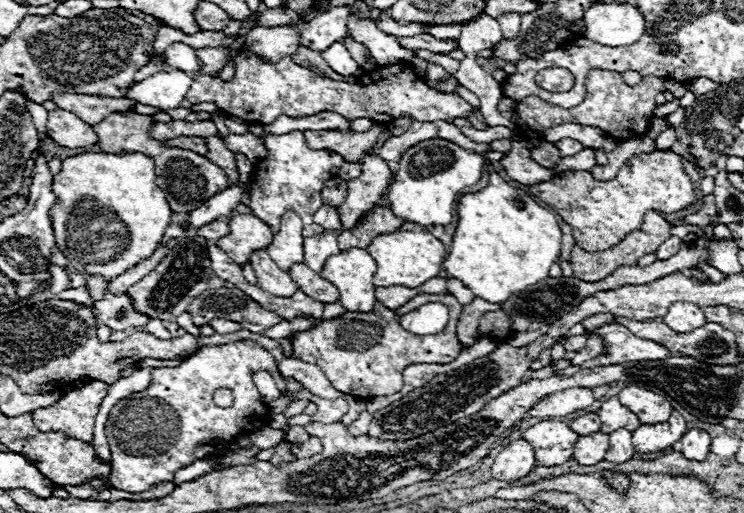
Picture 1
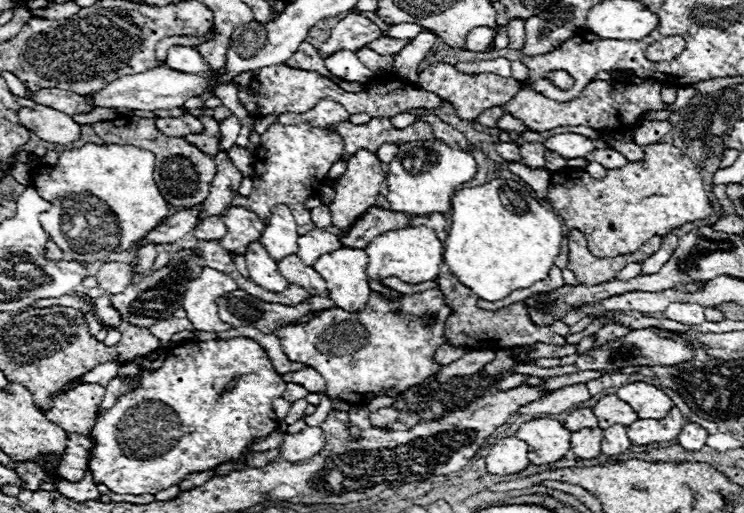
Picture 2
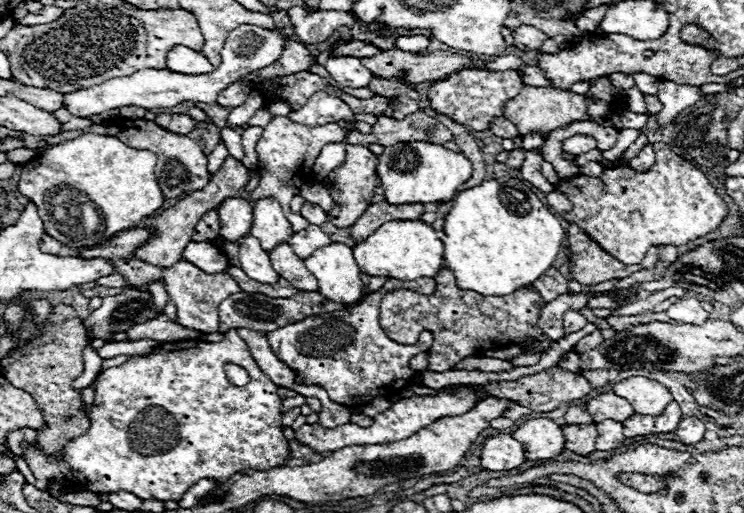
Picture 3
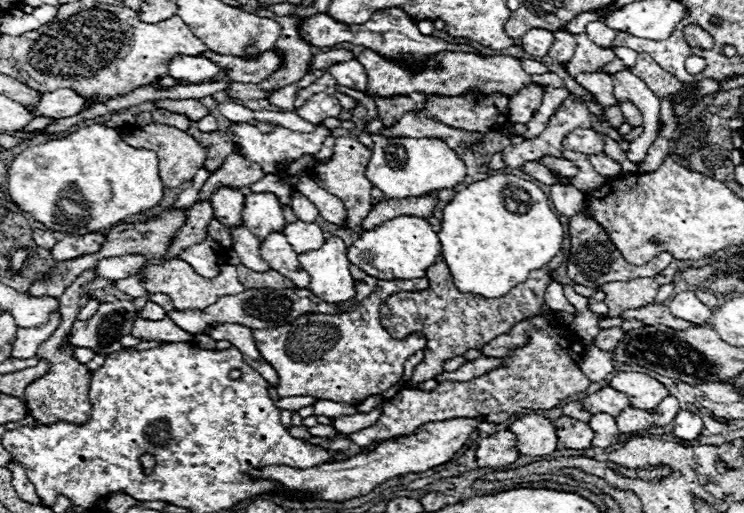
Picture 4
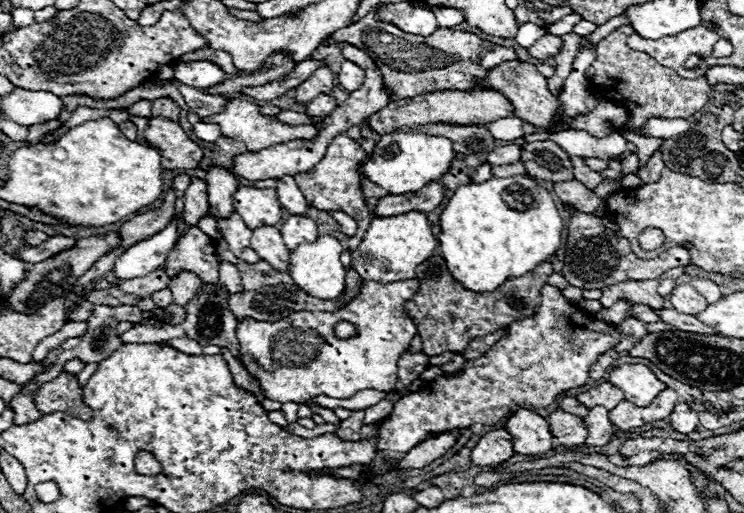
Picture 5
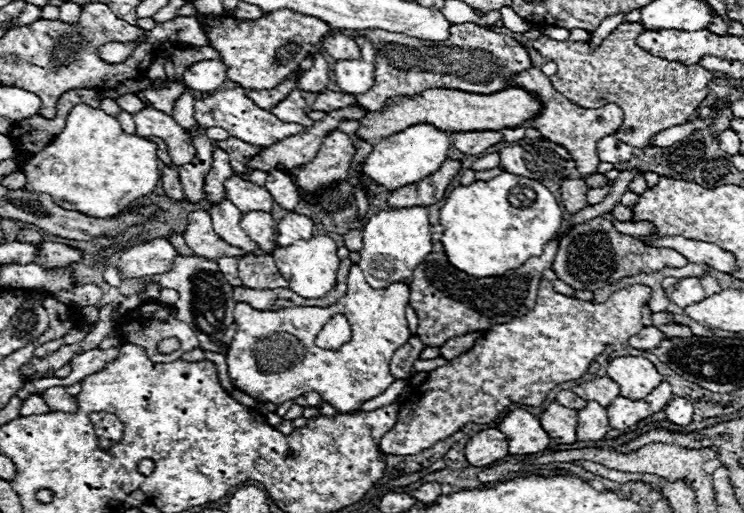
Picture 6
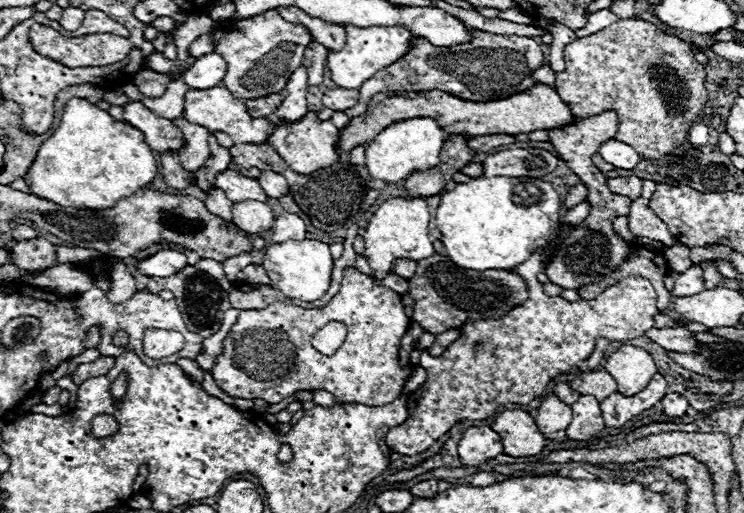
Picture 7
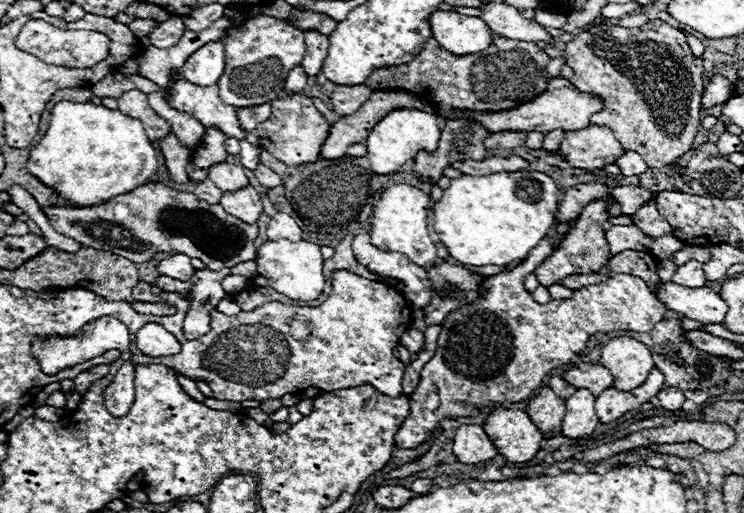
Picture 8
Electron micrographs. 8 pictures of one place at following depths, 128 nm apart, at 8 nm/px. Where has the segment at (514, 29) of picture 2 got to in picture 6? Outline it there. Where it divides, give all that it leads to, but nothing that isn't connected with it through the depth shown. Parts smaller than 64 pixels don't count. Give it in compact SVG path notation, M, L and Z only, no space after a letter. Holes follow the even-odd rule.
M624 22L594 50L588 42L556 42L548 36L534 42L534 48L542 56L557 64L556 74L550 76L554 88L580 108L618 104L624 110L624 122L614 136L640 150L652 148L652 138L660 130L690 122L692 114L706 98L708 82L712 80L712 72L704 70L700 64L684 66L642 50L636 38L644 30L640 22Z

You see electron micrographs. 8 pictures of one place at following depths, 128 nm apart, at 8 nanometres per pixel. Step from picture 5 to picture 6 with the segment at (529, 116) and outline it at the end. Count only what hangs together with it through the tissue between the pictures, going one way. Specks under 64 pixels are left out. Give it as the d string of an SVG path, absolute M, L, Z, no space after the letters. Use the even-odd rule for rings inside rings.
M530 68L528 72L522 72L520 76L516 76L512 86L524 88L524 90L540 96L540 100L544 104L542 112L534 120L530 120L526 124L526 128L536 128L542 134L544 140L550 140L550 142L560 144L562 148L566 148L570 152L572 160L576 162L576 170L578 170L580 178L592 176L596 172L598 164L600 164L600 160L596 156L596 142L604 136L614 134L620 128L620 124L624 120L622 110L616 104L606 104L604 108L592 108L592 110L576 108L576 104L572 104L560 92L554 90L550 78L540 68Z

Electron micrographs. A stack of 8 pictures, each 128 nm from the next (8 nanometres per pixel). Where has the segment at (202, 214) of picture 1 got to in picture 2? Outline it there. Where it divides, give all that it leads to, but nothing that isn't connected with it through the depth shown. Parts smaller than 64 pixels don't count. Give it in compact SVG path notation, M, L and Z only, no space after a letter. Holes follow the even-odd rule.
M198 206L194 208L186 208L176 212L174 216L164 218L152 232L148 232L146 238L142 238L134 250L146 246L146 244L172 244L176 240L180 240L184 234L192 232L198 224Z

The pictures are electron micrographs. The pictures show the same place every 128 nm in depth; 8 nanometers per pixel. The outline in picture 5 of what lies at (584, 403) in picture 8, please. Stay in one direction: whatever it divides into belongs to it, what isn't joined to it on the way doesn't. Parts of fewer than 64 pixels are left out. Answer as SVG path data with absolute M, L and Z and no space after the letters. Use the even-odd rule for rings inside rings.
M594 406L588 416L584 416L584 426L588 430L586 444L590 446L604 446L612 440L612 424L608 418L608 410L602 406Z

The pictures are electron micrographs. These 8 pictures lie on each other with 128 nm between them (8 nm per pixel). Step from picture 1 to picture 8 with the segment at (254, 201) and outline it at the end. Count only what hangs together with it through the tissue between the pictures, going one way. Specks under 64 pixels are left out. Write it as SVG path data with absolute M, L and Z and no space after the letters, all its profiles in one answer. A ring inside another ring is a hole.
M180 76L168 90L166 102L180 112L192 112L192 116L196 116L206 128L216 126L226 136L236 136L238 140L246 136L246 132L238 124L236 108L220 100L216 84L196 86Z

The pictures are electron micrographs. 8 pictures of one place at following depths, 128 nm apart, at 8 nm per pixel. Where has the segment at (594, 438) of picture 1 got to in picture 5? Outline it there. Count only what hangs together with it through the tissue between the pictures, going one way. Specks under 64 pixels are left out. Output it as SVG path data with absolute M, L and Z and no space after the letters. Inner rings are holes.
M558 408L546 420L548 420L552 436L558 438L562 446L570 448L570 446L584 444L588 432L586 432L586 426L584 426L580 416L574 416L574 414L564 412L562 408Z

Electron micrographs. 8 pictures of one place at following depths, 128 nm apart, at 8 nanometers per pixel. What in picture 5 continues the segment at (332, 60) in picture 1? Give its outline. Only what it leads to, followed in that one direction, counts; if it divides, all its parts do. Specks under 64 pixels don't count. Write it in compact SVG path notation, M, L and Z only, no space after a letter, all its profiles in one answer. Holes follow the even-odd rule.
M344 60L342 66L340 66L340 72L338 72L338 84L348 90L348 92L354 92L358 88L362 88L364 84L364 70L358 68L356 64Z

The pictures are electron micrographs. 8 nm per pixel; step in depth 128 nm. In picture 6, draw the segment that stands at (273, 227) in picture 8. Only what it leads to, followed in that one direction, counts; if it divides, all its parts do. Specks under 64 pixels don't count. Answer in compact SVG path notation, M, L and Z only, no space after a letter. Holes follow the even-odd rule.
M288 212L276 226L276 242L278 246L290 246L296 240L310 240L312 228L314 222L308 216Z

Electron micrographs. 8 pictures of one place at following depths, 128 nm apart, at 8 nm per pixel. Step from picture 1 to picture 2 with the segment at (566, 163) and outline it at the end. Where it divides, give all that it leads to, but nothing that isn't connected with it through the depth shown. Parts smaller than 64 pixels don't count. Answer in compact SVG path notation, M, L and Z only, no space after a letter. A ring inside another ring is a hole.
M602 148L602 150L596 150L596 152L590 152L590 154L586 156L586 160L588 160L588 162L592 162L592 160L602 162L608 170L612 170L612 168L620 168L620 166L628 164L628 160L626 160L620 152L614 152L614 150L608 150L608 148Z

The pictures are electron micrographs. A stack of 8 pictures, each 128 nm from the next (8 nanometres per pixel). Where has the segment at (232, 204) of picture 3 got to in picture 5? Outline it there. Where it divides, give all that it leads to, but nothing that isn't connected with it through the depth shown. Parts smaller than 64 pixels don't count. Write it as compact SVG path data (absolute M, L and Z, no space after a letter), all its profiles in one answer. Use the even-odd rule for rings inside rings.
M212 166L206 172L206 184L208 184L208 202L210 202L210 214L216 216L228 216L228 212L234 210L232 206L232 194L238 188L236 176L224 168L224 166Z

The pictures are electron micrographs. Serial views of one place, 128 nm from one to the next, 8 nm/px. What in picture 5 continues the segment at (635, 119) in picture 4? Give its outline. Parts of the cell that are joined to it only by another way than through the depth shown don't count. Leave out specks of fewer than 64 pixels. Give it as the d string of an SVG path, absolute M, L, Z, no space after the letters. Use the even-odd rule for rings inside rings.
M624 132L624 136L638 148L638 158L640 158L640 168L642 166L646 166L646 162L648 162L648 158L664 144L663 139L657 138L648 138L642 134L632 134L632 132Z

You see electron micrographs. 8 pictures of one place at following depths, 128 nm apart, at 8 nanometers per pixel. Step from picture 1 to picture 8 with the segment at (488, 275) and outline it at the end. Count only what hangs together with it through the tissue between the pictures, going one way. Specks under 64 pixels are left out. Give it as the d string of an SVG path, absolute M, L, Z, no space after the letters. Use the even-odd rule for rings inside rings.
M536 170L520 172L496 172L488 176L460 176L452 178L442 198L434 204L434 230L440 242L448 248L450 256L468 266L506 266L514 260L526 258L532 248L550 234L558 208L556 182ZM530 178L542 184L542 198L538 202L526 202L516 196L518 180Z

